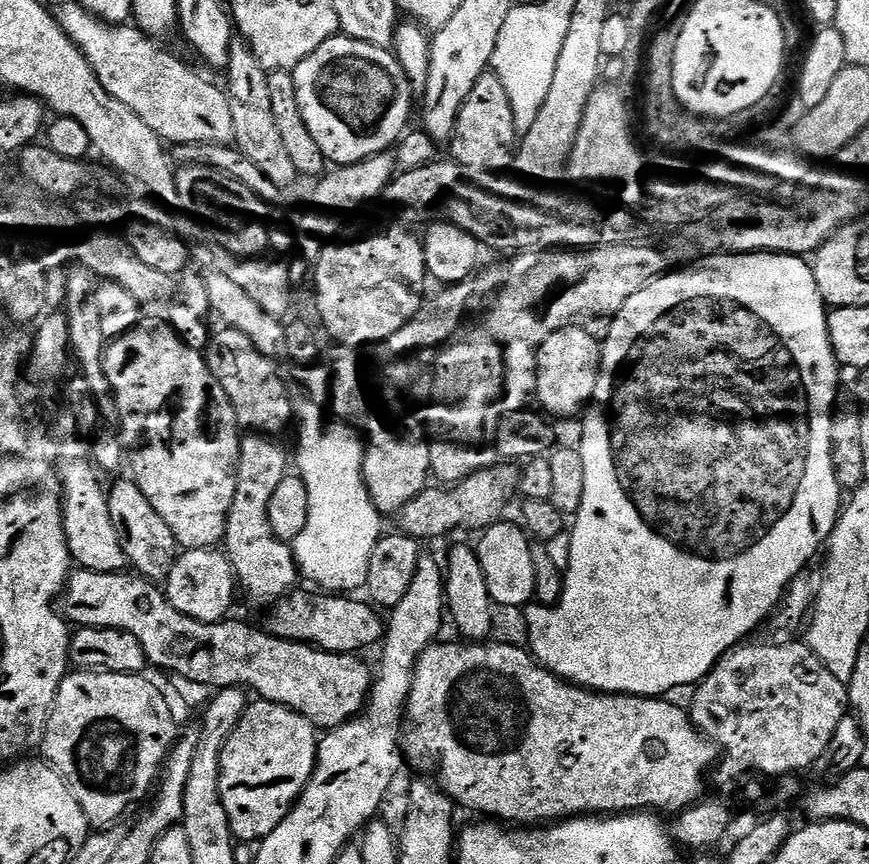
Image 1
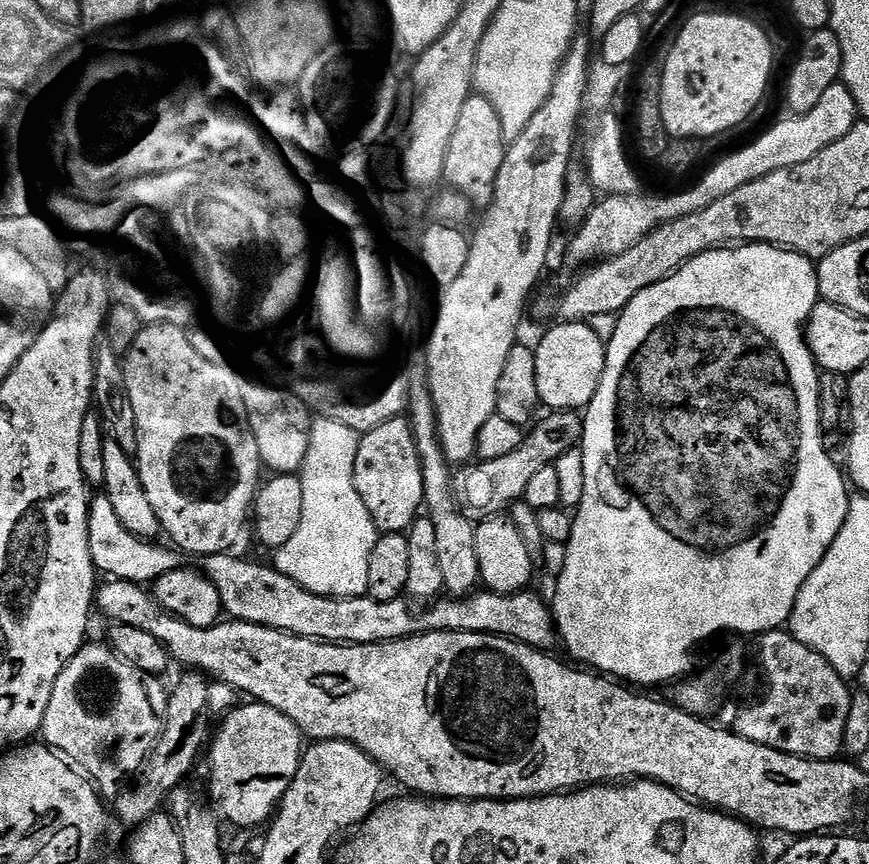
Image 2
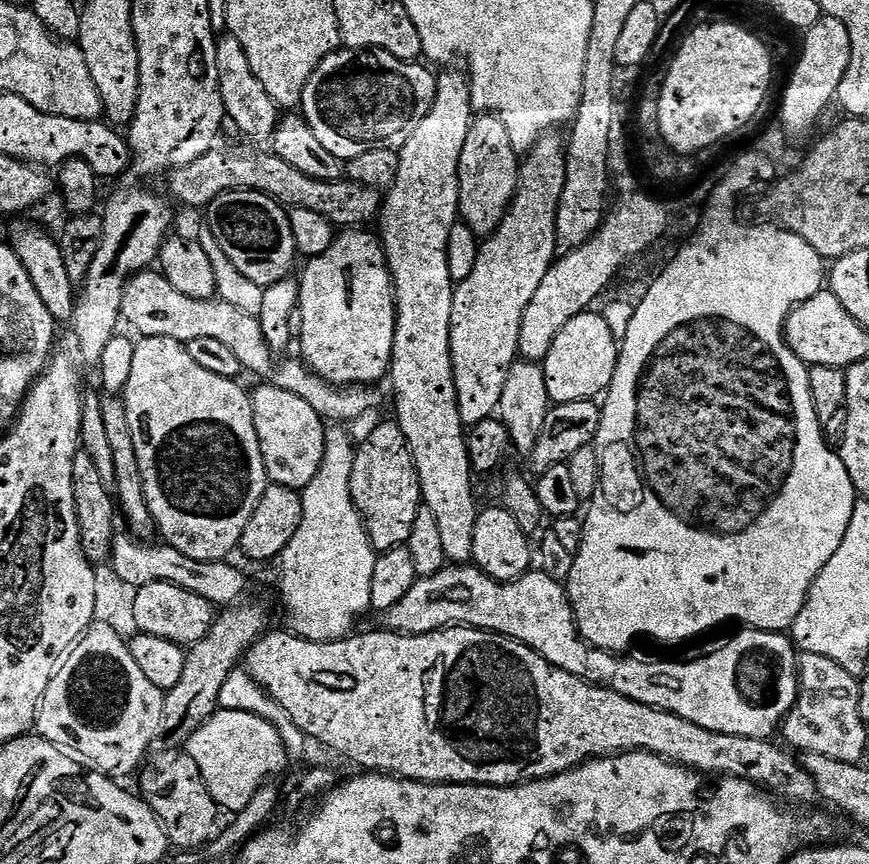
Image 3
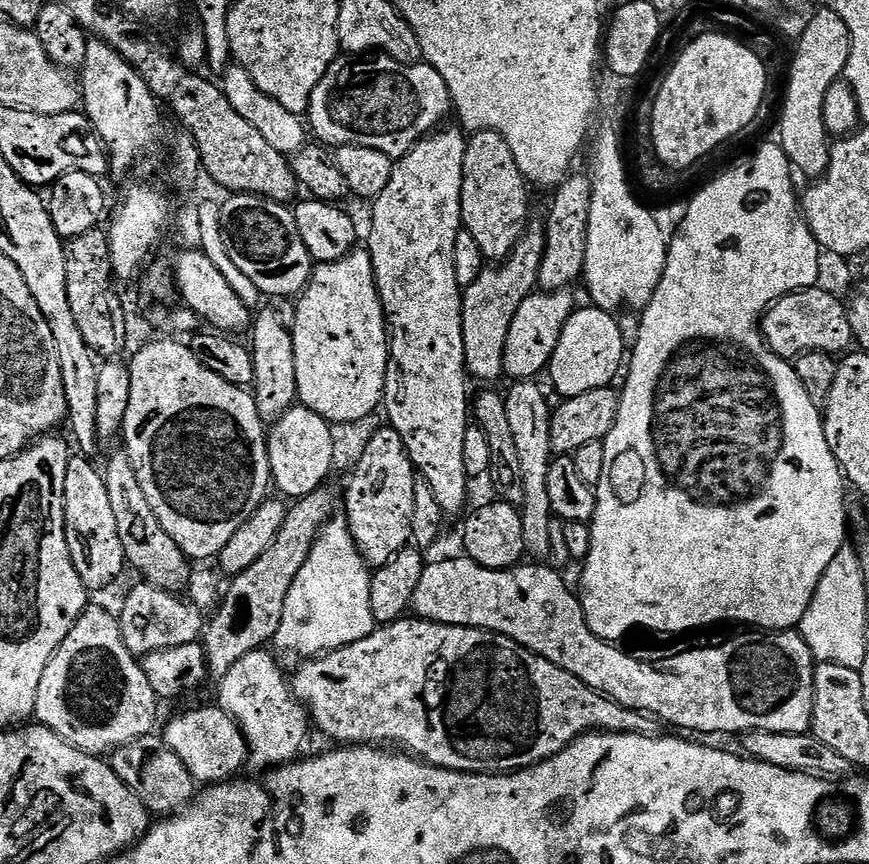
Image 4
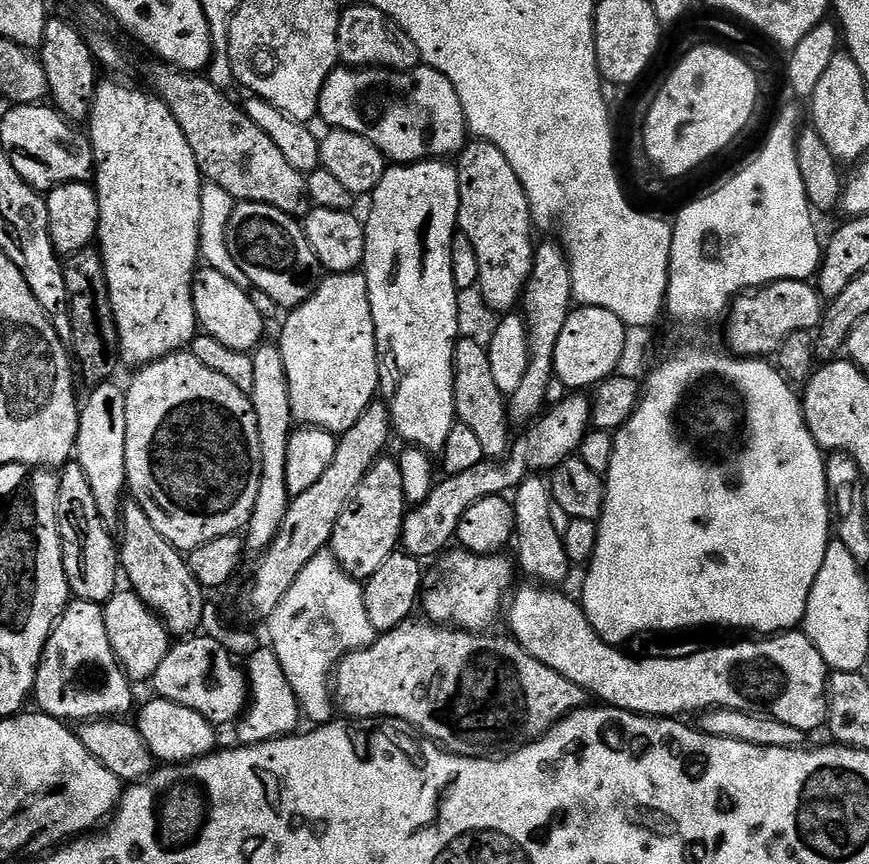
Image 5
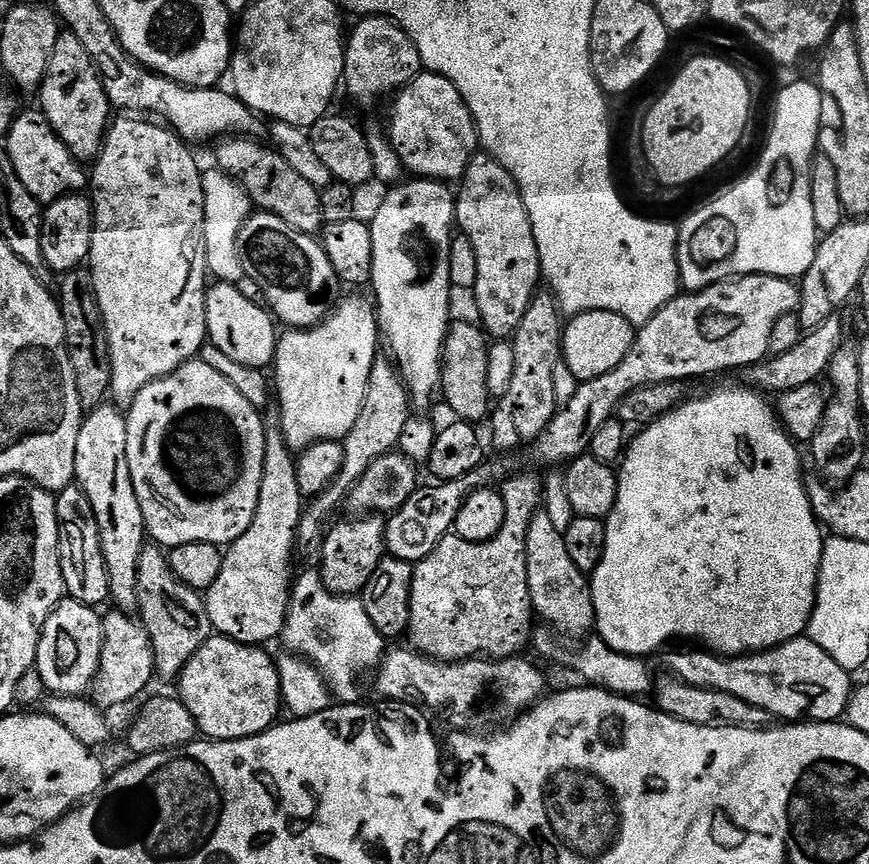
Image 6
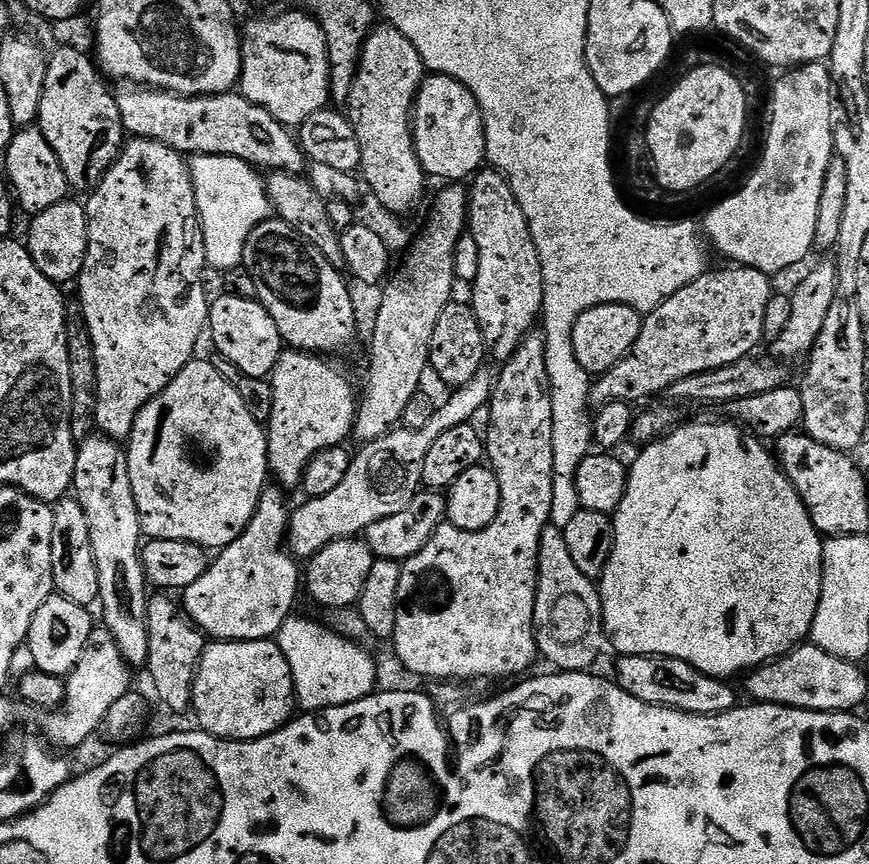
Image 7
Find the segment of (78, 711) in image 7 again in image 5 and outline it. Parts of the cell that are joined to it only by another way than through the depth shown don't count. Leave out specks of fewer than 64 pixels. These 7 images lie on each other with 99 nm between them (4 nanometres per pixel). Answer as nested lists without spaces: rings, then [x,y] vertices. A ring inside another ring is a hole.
[[[117,590],[107,604],[103,605],[103,610],[106,630],[110,634],[110,646],[128,673],[128,679],[133,682],[151,681],[158,666],[162,666],[162,658],[166,658],[170,647],[167,625],[131,590]]]

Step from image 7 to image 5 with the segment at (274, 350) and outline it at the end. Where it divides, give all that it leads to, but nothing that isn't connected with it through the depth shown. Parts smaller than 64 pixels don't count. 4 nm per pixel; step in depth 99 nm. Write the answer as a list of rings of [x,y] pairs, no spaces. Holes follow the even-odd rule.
[[[207,266],[201,267],[196,273],[196,281],[192,283],[192,297],[199,327],[207,335],[218,338],[222,346],[230,346],[230,350],[252,352],[259,348],[265,339],[266,321],[262,314],[258,314],[258,306],[250,302],[248,294],[249,289],[234,286],[234,282],[226,278],[226,274]]]

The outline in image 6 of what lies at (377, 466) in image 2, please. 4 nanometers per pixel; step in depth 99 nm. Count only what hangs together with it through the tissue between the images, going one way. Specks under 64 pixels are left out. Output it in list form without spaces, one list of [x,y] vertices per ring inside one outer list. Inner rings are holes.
[[[364,514],[359,518],[352,519],[356,520],[344,520],[341,524],[333,523],[327,529],[324,545],[320,547],[318,553],[318,561],[320,560],[318,571],[326,590],[330,590],[339,596],[359,597],[364,591],[366,582],[370,582],[370,578],[374,575],[374,569],[378,567],[378,562],[382,562],[382,558],[386,554],[384,547],[384,525],[386,520],[380,514]]]

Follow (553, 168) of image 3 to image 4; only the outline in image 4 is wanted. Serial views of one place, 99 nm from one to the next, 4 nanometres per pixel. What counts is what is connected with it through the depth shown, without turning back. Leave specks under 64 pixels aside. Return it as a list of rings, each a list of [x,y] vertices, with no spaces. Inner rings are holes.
[[[525,231],[514,250],[503,262],[485,267],[479,278],[463,289],[460,313],[464,339],[464,366],[473,381],[496,380],[504,376],[504,351],[510,322],[518,314],[518,306],[537,291],[544,253],[543,231]]]

